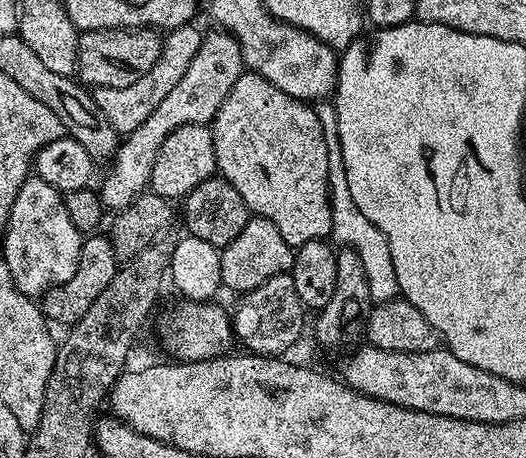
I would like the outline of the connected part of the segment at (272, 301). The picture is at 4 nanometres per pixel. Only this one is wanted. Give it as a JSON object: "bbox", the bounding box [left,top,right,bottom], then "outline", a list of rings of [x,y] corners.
{"bbox":[232,272,307,357],"outline":[[[288,272],[275,278],[267,278],[263,286],[255,286],[255,290],[244,293],[240,297],[237,309],[232,309],[233,335],[241,340],[242,349],[259,356],[280,357],[297,339],[305,328],[307,309],[295,291],[295,282]]]}

